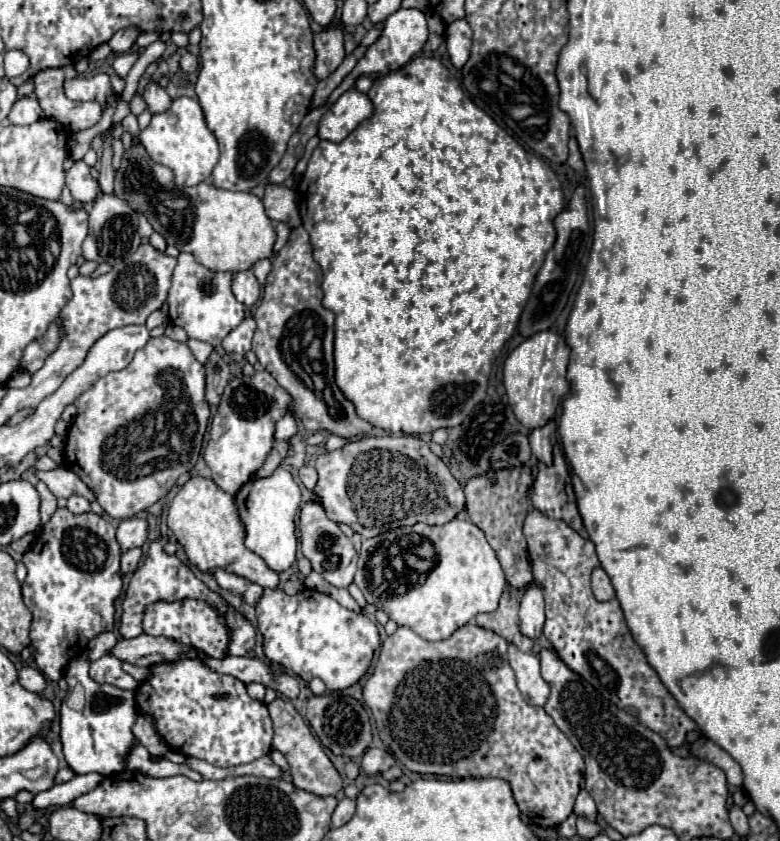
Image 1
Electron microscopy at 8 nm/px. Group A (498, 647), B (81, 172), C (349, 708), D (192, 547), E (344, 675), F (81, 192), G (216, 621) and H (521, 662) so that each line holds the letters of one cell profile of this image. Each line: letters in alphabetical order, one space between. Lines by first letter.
A
B F
C
D
E
G
H

